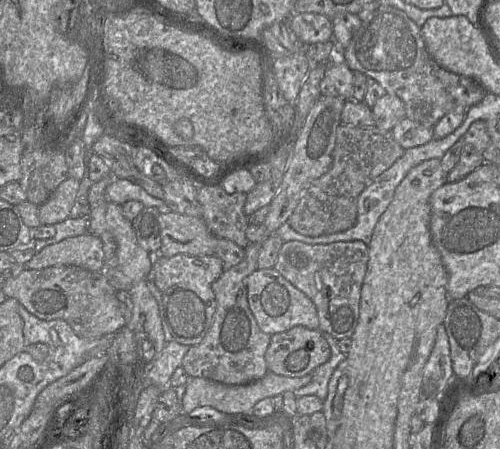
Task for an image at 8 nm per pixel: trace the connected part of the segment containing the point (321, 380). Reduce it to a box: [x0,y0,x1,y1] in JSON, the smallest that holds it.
[294,332,347,401]

